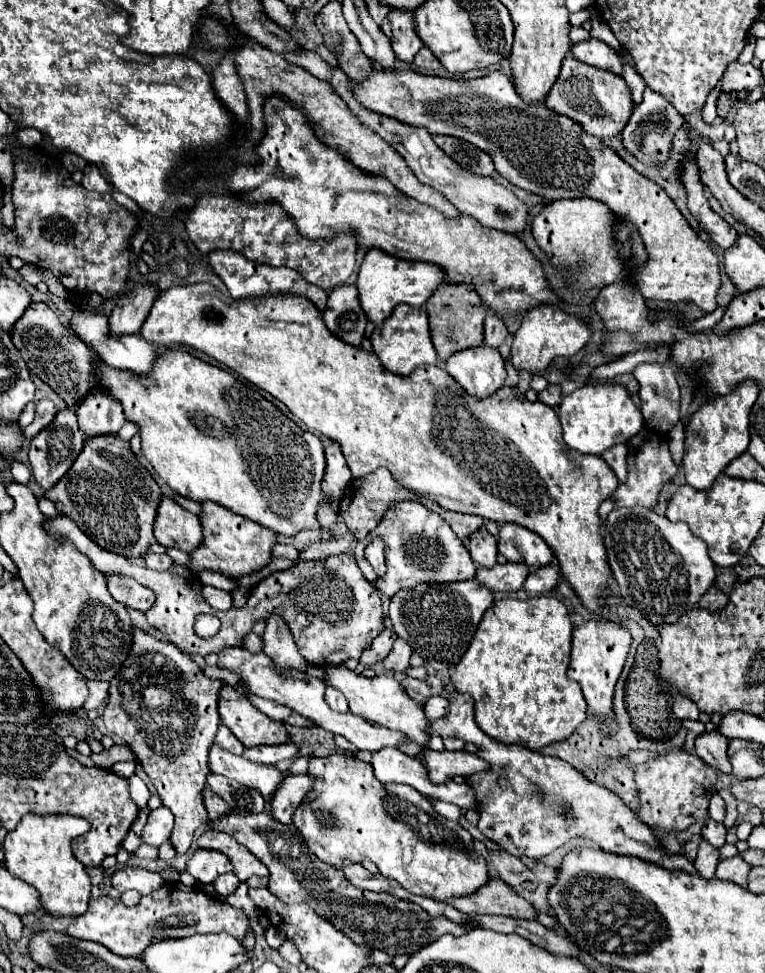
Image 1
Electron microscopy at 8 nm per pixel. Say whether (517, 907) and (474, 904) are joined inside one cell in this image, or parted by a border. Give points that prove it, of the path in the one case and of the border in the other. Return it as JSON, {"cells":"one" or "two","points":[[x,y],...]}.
{"cells":"one","points":[[497,901]]}

